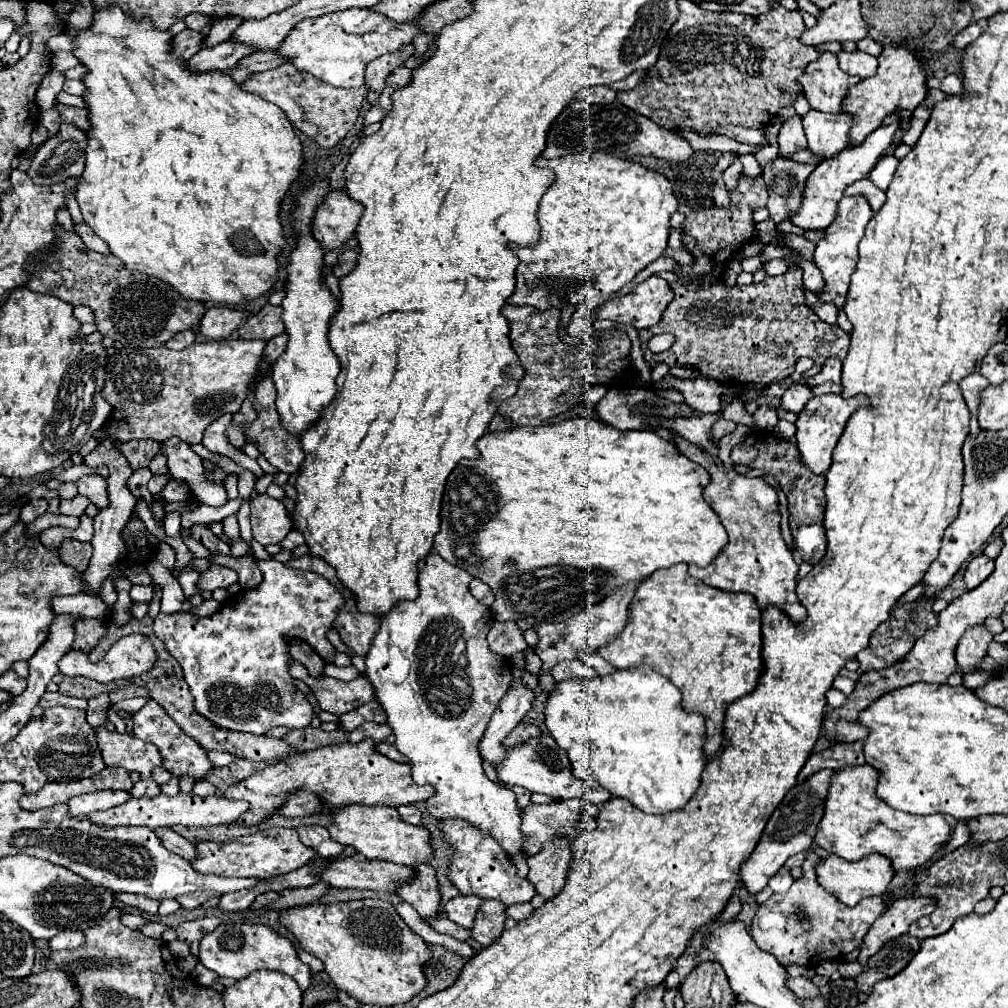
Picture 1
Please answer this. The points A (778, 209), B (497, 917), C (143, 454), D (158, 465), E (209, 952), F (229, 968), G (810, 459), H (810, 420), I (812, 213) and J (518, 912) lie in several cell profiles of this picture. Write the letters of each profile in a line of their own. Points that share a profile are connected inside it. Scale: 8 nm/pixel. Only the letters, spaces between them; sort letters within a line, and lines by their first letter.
A
B
C
D
E F
G H
I
J

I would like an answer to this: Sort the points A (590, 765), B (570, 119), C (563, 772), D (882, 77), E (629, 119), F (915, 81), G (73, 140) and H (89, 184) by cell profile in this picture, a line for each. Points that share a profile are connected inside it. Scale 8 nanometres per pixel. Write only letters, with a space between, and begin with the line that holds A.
A
B E
C
D F
G
H

